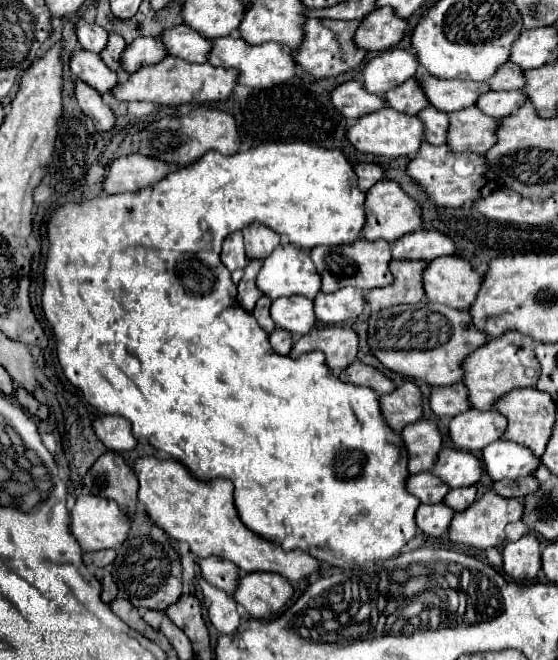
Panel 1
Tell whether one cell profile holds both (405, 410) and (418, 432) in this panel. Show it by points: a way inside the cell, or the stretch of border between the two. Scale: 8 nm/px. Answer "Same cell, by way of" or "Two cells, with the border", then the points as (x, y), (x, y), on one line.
Two cells, with the border (400, 434), (400, 432), (407, 425), (416, 423), (418, 420), (420, 420), (420, 418), (422, 418)

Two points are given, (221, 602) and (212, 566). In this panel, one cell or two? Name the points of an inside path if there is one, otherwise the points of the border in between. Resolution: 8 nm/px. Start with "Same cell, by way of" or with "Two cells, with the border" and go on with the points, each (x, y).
Two cells, with the border (196, 563), (199, 565), (199, 569), (201, 569), (201, 577), (207, 583), (210, 583), (217, 589), (222, 589), (225, 593), (232, 596)

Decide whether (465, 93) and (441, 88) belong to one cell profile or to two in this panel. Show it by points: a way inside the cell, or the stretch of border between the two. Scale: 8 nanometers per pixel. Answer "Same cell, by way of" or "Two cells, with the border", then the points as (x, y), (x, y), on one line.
Same cell, by way of (459, 90)

